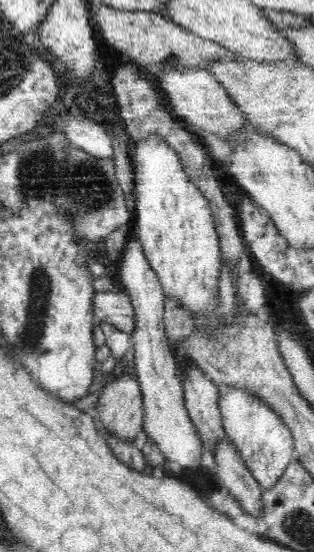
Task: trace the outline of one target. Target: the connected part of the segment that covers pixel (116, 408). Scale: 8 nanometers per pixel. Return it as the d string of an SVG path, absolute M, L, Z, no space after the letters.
M117 373L114 380L109 382L100 392L101 396L96 404L98 419L102 422L107 431L112 431L124 439L134 441L136 435L143 430L143 396L140 388L138 375L122 375Z

